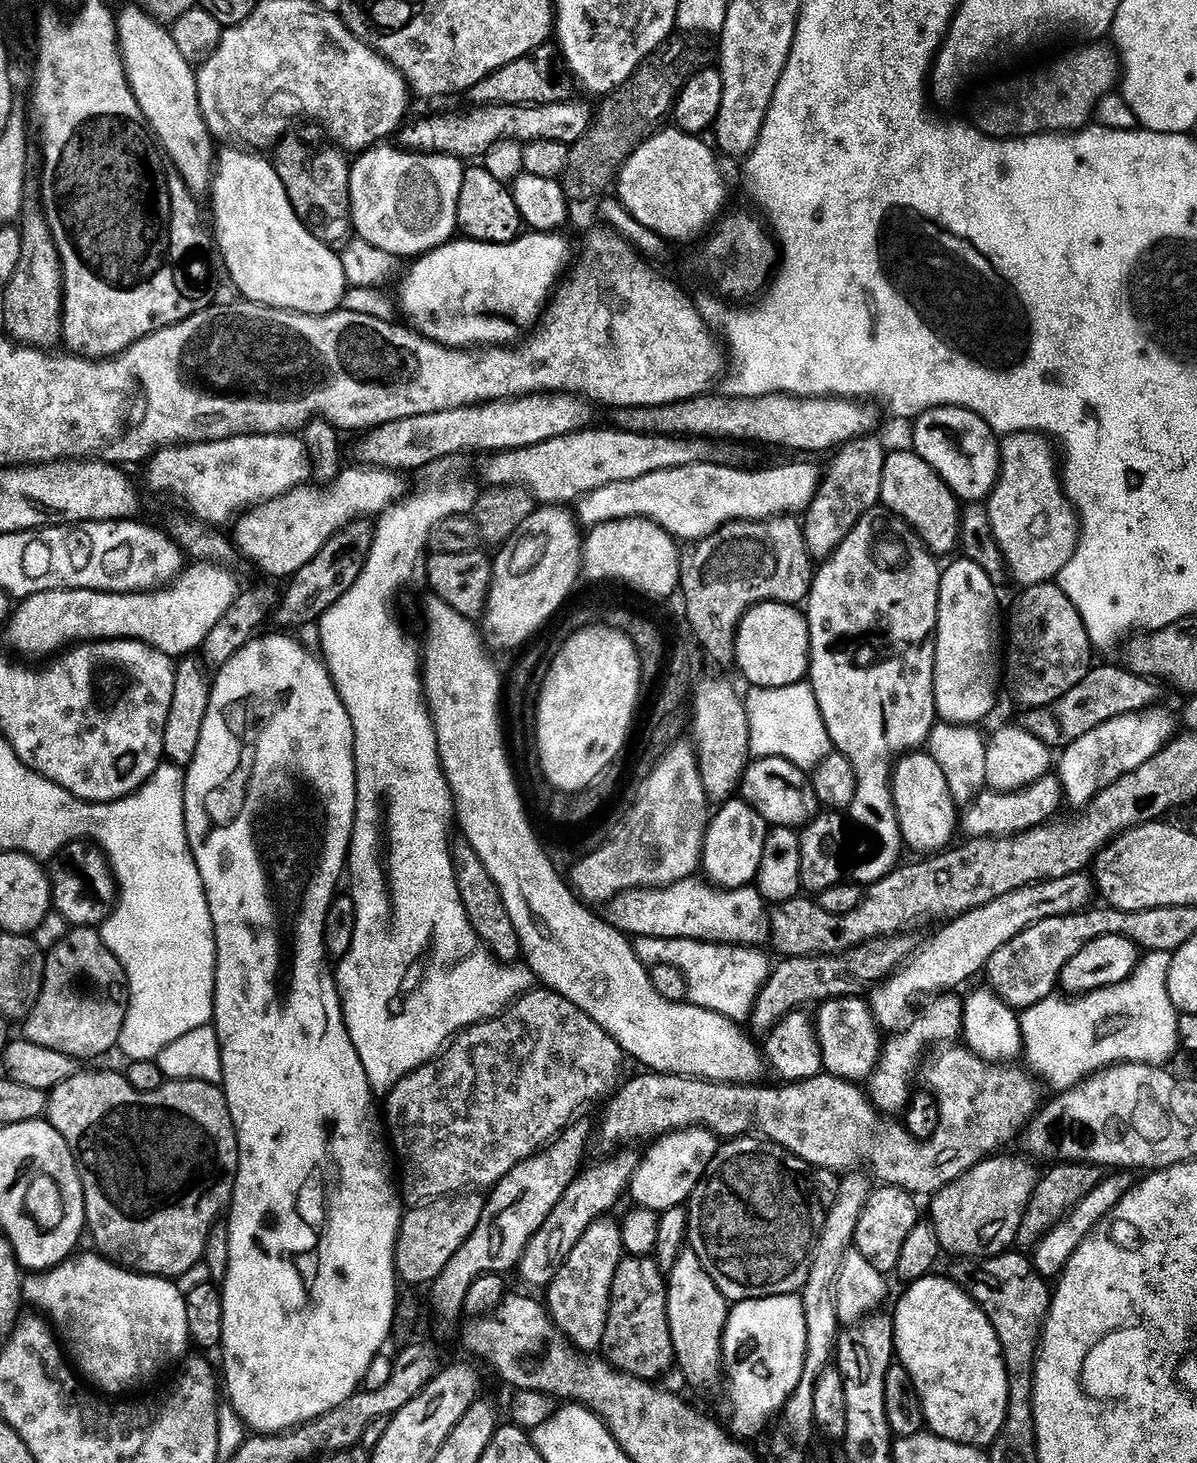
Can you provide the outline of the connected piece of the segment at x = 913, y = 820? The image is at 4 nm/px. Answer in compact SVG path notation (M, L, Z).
M924 750L899 757L892 769L891 786L905 845L920 852L916 854L936 854L947 849L953 843L952 835L958 832L958 804L952 799L946 774L942 774L936 758Z

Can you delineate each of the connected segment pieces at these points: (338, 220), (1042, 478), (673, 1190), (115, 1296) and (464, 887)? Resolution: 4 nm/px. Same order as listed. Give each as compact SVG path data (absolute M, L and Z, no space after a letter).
M292 134L288 138L292 142L292 148L288 148L288 152L276 148L274 163L298 218L308 227L310 234L314 234L314 238L318 238L324 244L348 244L354 236L350 198L352 164L347 160L349 157L336 146L322 149L317 156L307 156L308 148L299 135Z
M1014 432L1003 437L1000 446L1000 477L996 480L996 485L992 488L992 495L986 501L988 509L988 517L990 518L990 526L994 530L994 538L998 542L998 546L1004 555L1004 563L1007 571L1021 583L1022 586L1030 584L1047 584L1055 581L1059 577L1060 571L1066 566L1066 562L1070 562L1070 558L1076 552L1076 547L1080 541L1080 518L1075 508L1072 506L1068 494L1064 490L1061 473L1058 471L1058 452L1054 447L1053 441L1049 437L1039 432Z
M693 1126L661 1135L652 1145L648 1153L643 1153L643 1160L633 1174L630 1199L633 1205L661 1214L691 1201L693 1190L708 1175L715 1161L718 1137L710 1128Z
M99 1254L79 1256L43 1274L29 1275L23 1281L23 1295L28 1304L37 1304L57 1329L64 1328L76 1355L75 1367L84 1371L97 1389L120 1392L150 1375L160 1360L176 1360L187 1350L187 1302L176 1285L179 1283L162 1276L142 1276Z
M458 840L453 843L452 858L456 865L456 885L459 886L459 896L464 909L467 910L472 928L501 963L515 963L522 952L520 939L517 931L514 930L514 924L502 901L497 884L490 878L485 864L478 858L477 852L473 850L472 844L468 841Z

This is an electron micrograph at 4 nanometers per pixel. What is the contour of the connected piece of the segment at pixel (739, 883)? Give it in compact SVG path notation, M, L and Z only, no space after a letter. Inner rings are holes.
M733 798L719 805L709 819L708 832L704 836L703 875L721 890L749 887L756 879L758 866L762 866L762 849L769 831L768 821L747 800Z

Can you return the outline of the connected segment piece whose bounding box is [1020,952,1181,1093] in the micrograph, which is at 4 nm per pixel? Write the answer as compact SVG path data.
M1148 952L1147 955L1141 959L1140 963L1136 965L1136 969L1132 972L1131 978L1125 980L1123 984L1115 984L1112 988L1099 988L1097 992L1086 992L1083 994L1076 994L1069 998L1064 994L1053 994L1047 996L1041 1004L1034 1005L1033 1008L1023 1009L1020 1016L1020 1030L1026 1045L1026 1056L1032 1059L1034 1067L1040 1071L1039 1079L1041 1081L1049 1080L1050 1083L1056 1087L1057 1093L1066 1092L1073 1088L1076 1084L1081 1084L1083 1080L1087 1080L1093 1072L1098 1072L1102 1068L1111 1068L1114 1064L1151 1064L1153 1066L1167 1065L1167 1060L1171 1058L1175 1052L1180 1048L1180 1017L1181 1013L1178 1011L1172 998L1168 993L1168 975L1170 974L1170 966L1172 965L1172 958L1166 952Z

